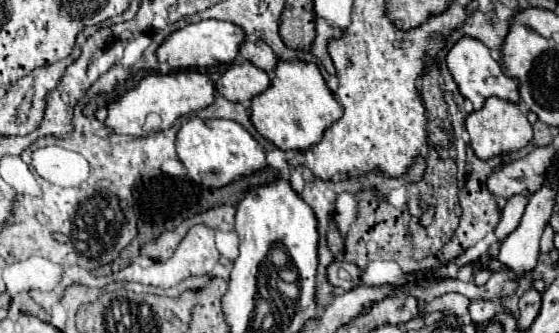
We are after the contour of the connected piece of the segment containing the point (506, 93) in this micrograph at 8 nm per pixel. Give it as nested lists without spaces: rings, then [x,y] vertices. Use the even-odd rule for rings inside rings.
[[[462,37],[446,55],[446,65],[460,89],[460,93],[472,101],[474,109],[482,109],[484,101],[488,97],[500,97],[504,101],[510,103],[518,103],[520,101],[520,93],[518,93],[518,81],[510,79],[504,75],[502,67],[498,61],[492,59],[490,49],[486,45],[482,45],[480,41],[470,41],[470,37]]]

